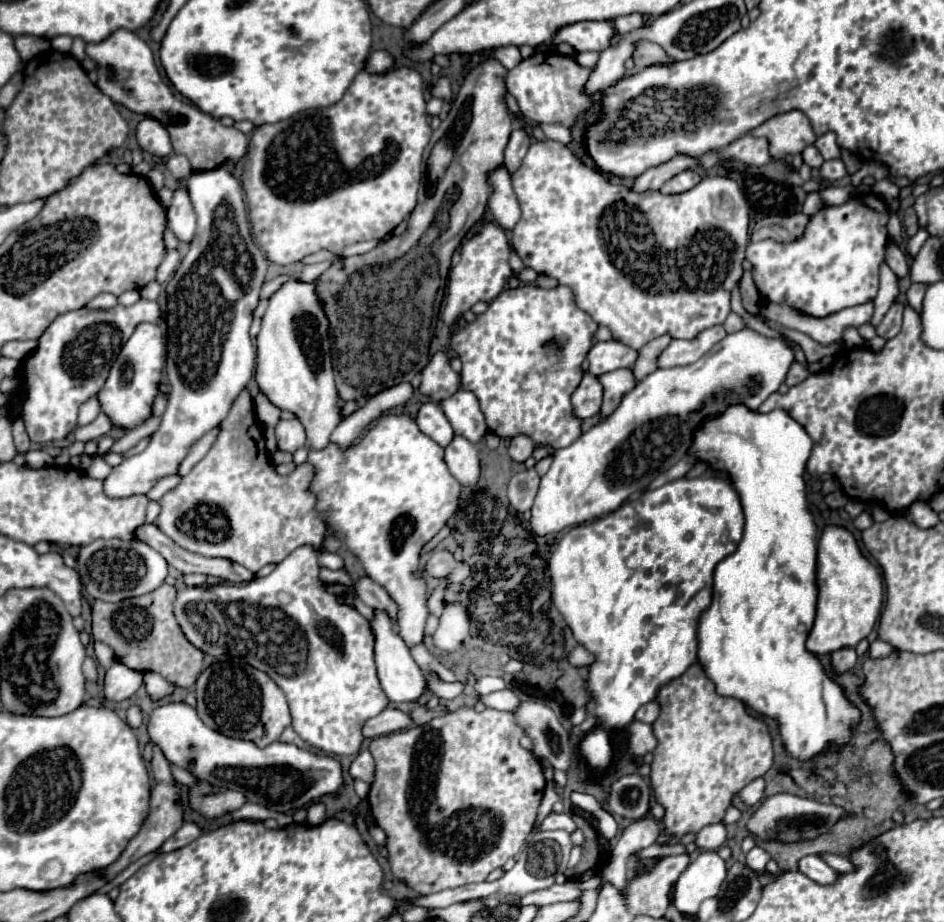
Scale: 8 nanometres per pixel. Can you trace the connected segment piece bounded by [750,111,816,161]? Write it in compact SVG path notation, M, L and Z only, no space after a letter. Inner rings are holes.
M788 111L776 115L750 131L754 137L764 137L768 141L770 157L780 161L786 155L800 153L806 145L816 141L808 117L802 111Z

